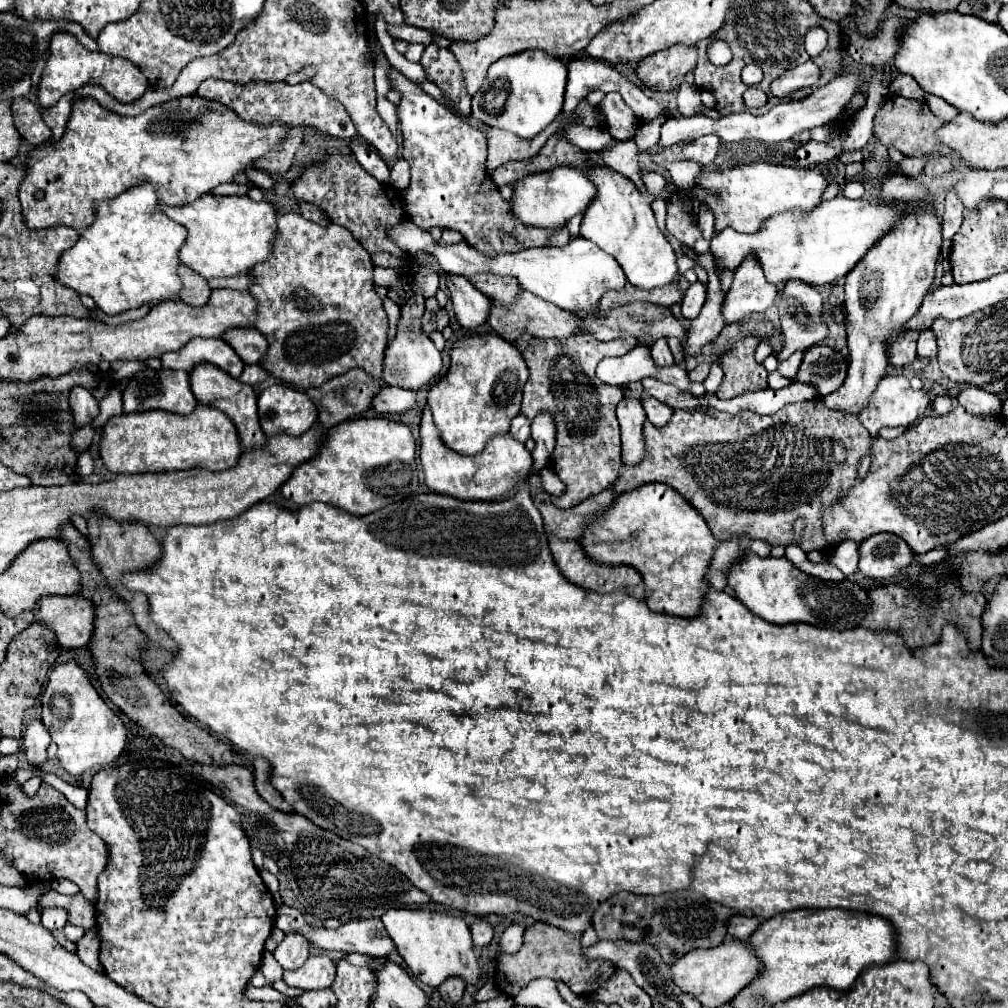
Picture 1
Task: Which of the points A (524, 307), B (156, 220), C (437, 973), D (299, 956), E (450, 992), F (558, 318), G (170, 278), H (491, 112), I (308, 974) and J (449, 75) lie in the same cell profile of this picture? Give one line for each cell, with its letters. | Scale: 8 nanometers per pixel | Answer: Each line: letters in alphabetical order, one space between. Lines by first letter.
A F
B G
C
D
E
H
I
J

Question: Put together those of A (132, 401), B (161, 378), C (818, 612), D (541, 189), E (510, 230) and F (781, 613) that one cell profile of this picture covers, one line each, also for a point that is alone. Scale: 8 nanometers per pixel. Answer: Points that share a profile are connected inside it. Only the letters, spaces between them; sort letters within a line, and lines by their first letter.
A B
C F
D
E

